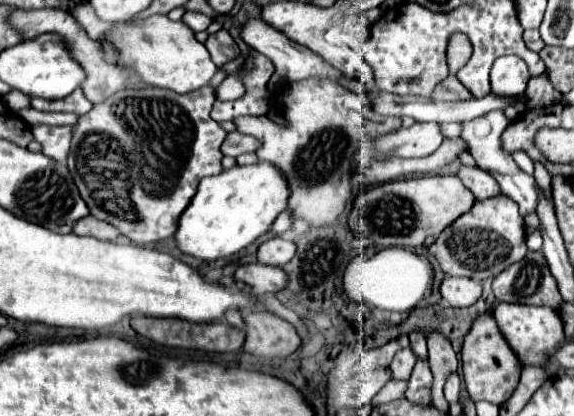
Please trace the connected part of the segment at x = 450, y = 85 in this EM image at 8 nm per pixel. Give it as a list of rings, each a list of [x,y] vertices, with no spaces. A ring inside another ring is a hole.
[[[451,74],[439,86],[435,86],[431,98],[433,100],[467,100],[471,98],[471,92],[455,78],[455,74]]]

